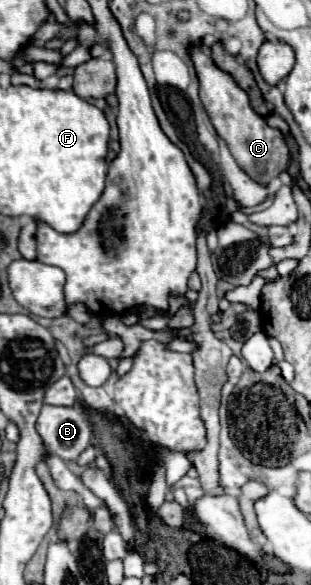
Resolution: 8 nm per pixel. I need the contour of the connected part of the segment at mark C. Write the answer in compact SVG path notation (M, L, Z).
M198 44L198 48L190 48L190 58L198 76L198 92L200 100L218 132L218 136L228 144L232 156L240 164L240 168L260 184L268 184L276 174L286 170L288 164L288 146L280 130L270 128L260 114L256 114L250 106L248 94L234 84L234 78L228 72L222 72L212 58L208 56L208 48Z

